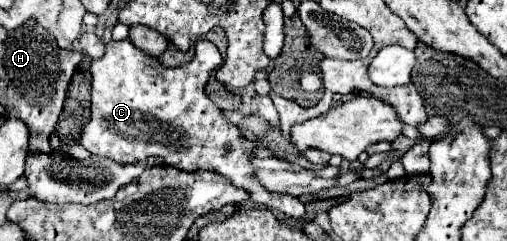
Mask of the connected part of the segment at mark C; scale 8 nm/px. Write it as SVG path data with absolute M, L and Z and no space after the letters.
M129 39L123 41L109 41L105 57L91 63L91 75L93 75L93 89L91 89L91 119L83 127L77 143L83 145L93 155L111 157L119 163L139 163L149 157L159 157L161 165L171 165L175 169L183 171L201 171L209 169L215 173L221 173L227 177L235 187L245 189L249 197L257 205L265 205L267 209L281 211L293 219L301 219L305 215L305 205L287 193L275 193L265 189L255 173L257 169L251 165L255 143L243 135L243 131L231 123L223 111L207 97L205 85L211 75L221 65L221 53L211 41L197 41L195 45L195 57L191 63L185 63L181 67L169 69L159 63L159 59L143 53L137 49Z

